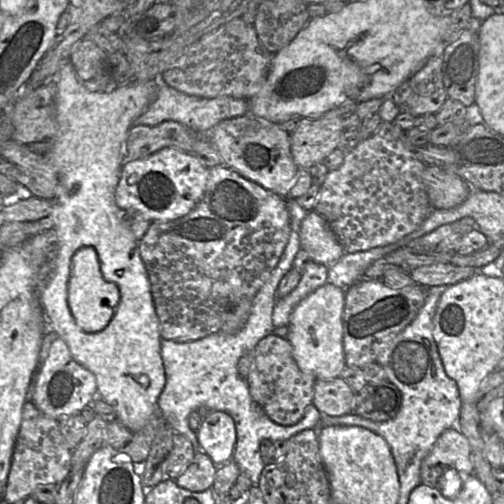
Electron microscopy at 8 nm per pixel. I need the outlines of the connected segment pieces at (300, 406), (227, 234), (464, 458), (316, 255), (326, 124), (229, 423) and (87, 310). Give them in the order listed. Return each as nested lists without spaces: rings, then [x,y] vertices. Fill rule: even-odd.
[[[270,334],[258,342],[254,352],[255,357],[246,378],[253,401],[274,423],[281,426],[297,424],[312,404],[316,379],[299,369],[287,339]]]
[[[227,166],[209,168],[205,193],[198,205],[179,219],[151,222],[143,238],[138,241],[160,324],[161,339],[185,343],[219,332],[228,312],[241,300],[252,301],[270,278],[289,235],[287,198],[264,189]]]
[[[452,427],[441,433],[428,455],[423,459],[420,478],[422,484],[441,491],[443,480],[458,479],[457,474],[473,474],[473,465],[467,437],[458,427]]]
[[[315,210],[309,211],[302,220],[299,236],[300,248],[316,263],[330,267],[345,253],[328,222]]]
[[[337,109],[319,117],[300,119],[295,130],[290,133],[291,153],[299,169],[308,170],[338,149],[344,132],[342,119]]]
[[[209,411],[196,432],[196,438],[201,450],[217,467],[229,462],[236,444],[233,418],[225,412]]]
[[[91,247],[80,248],[72,257],[68,281],[68,302],[77,324],[86,332],[99,332],[111,321],[119,301],[114,283],[106,282],[99,268],[96,251]]]

